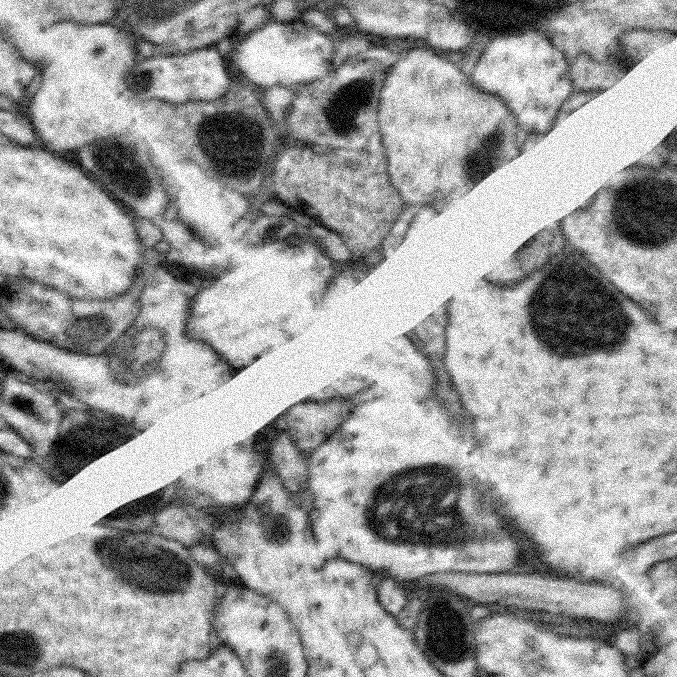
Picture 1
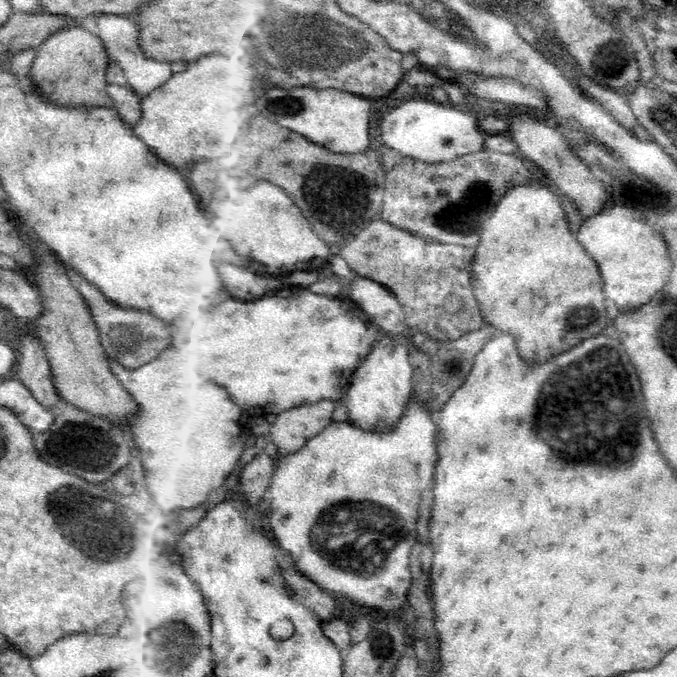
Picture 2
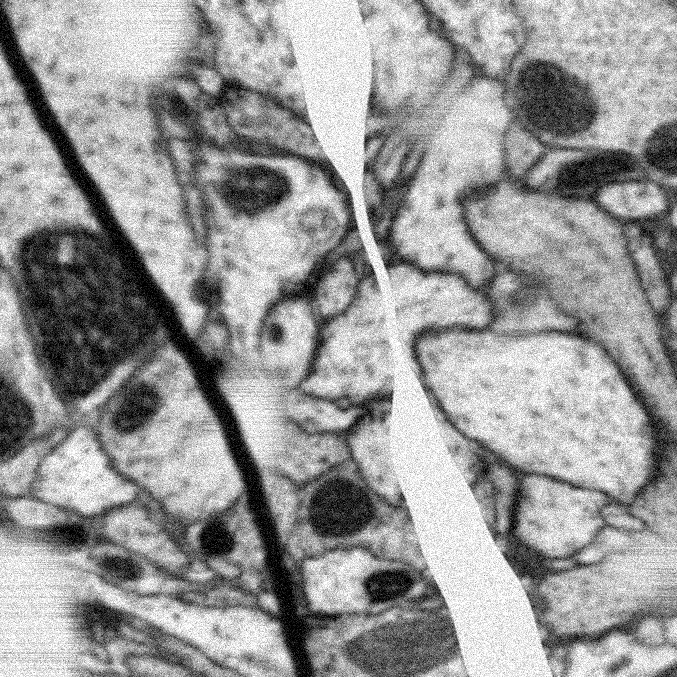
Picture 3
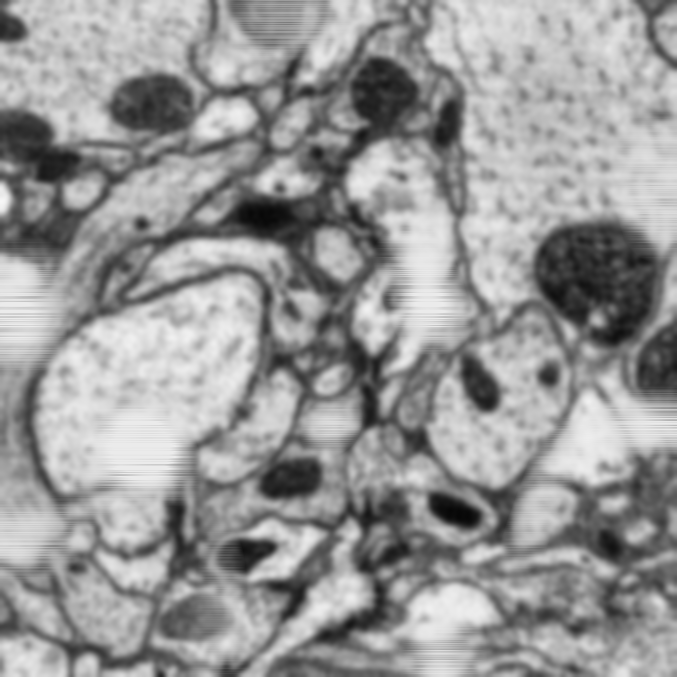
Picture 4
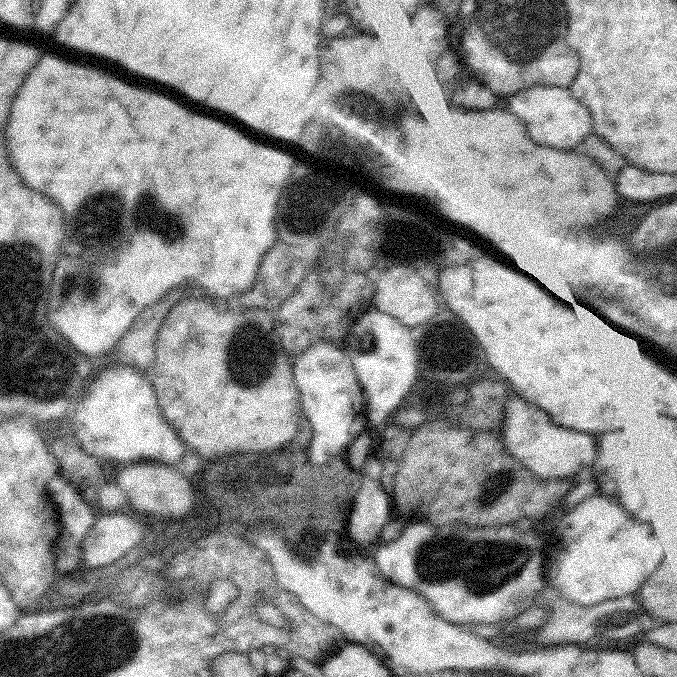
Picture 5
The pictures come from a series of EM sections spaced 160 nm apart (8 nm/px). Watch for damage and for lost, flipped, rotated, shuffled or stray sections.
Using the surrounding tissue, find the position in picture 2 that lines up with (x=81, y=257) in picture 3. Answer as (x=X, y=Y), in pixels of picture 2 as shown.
(x=580, y=457)

